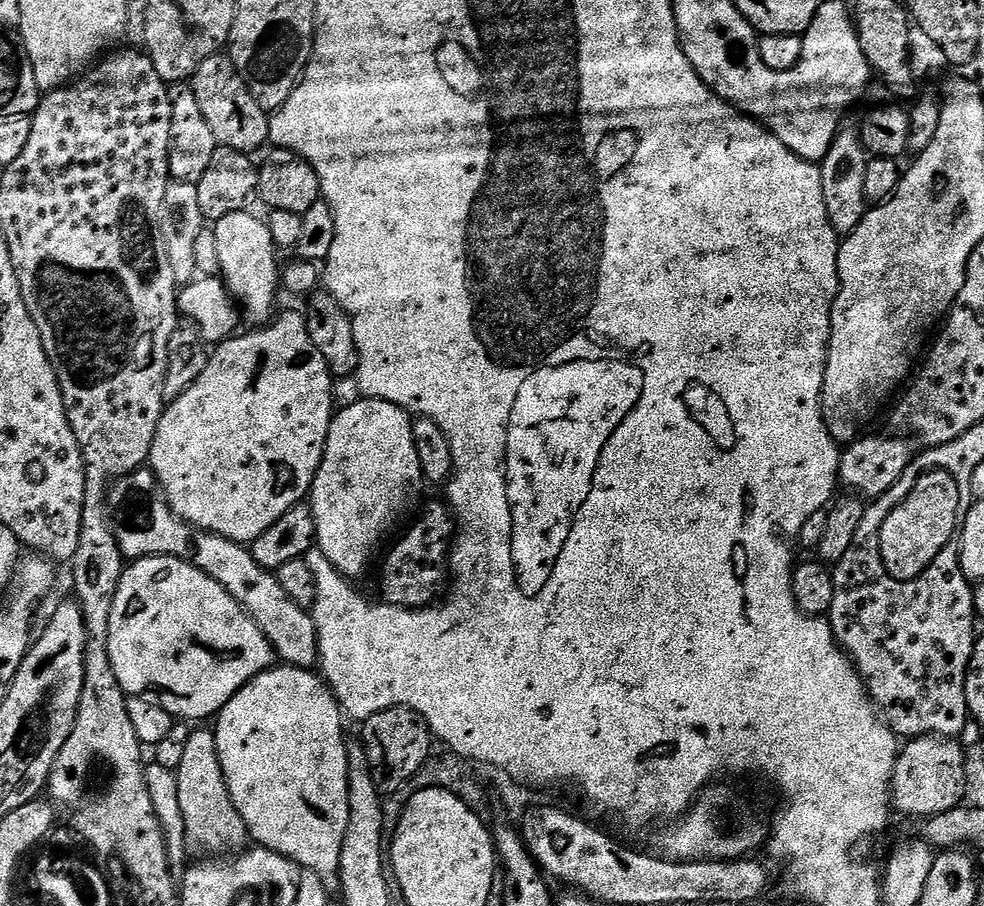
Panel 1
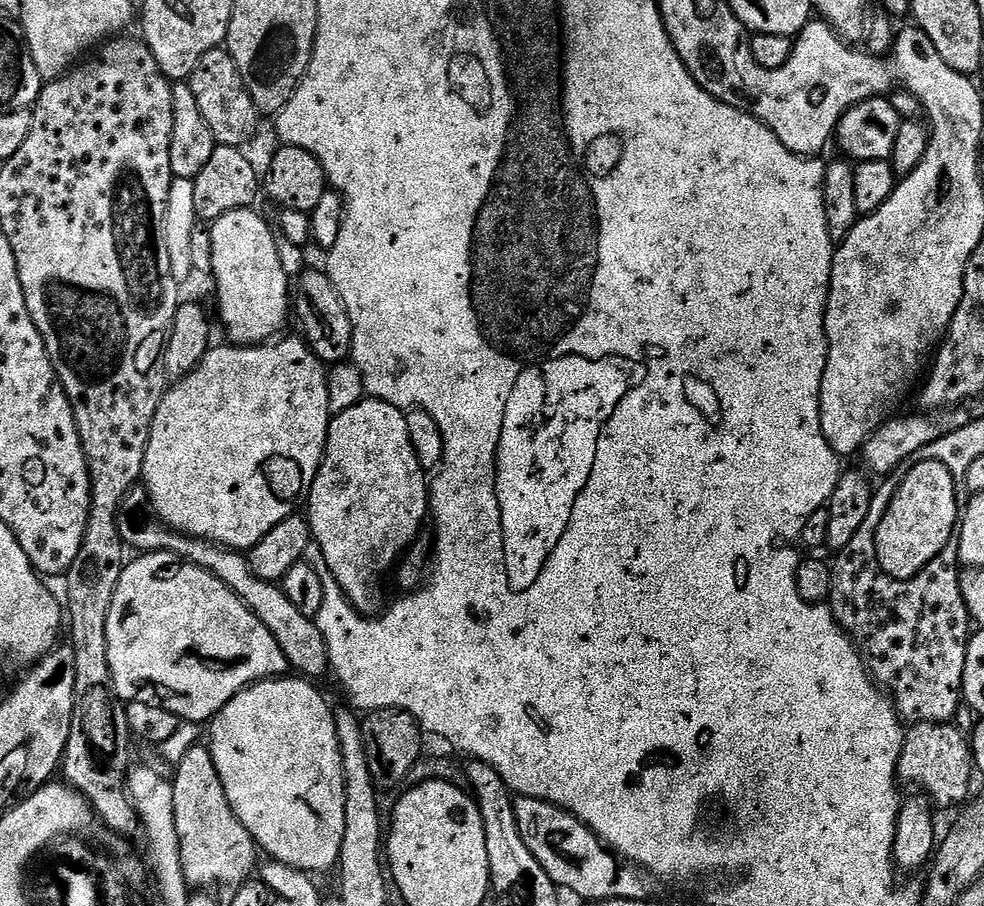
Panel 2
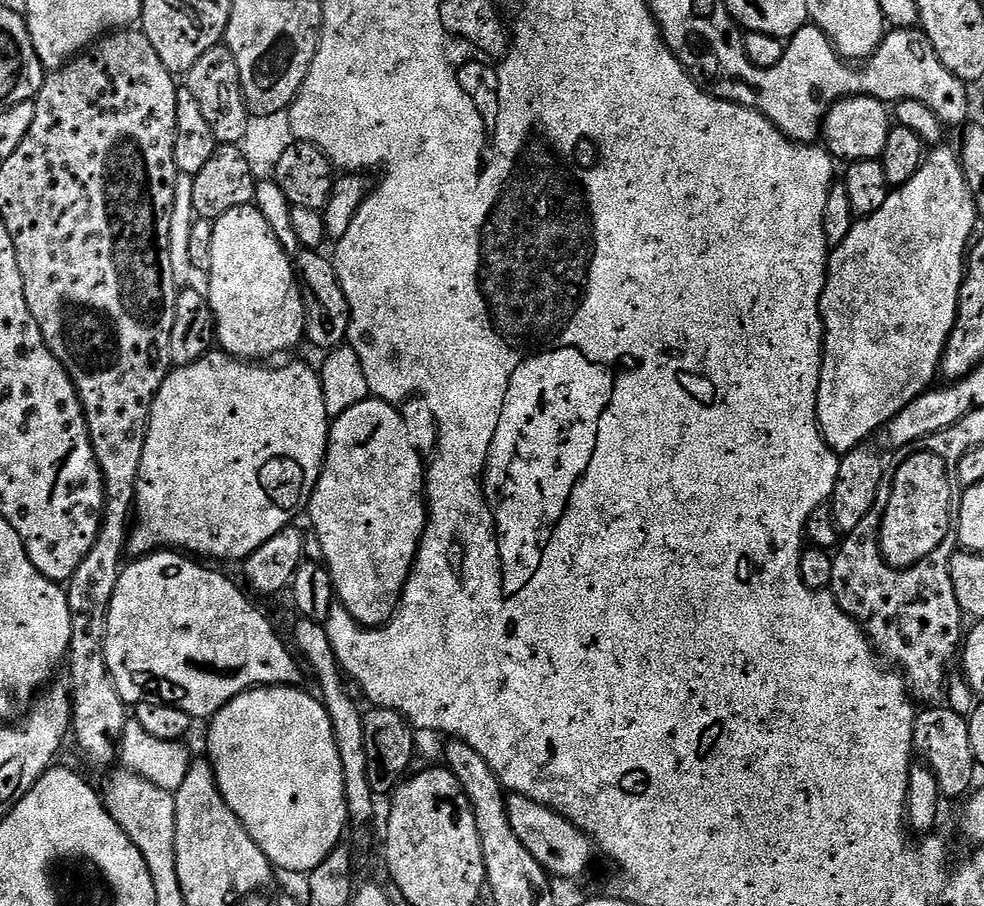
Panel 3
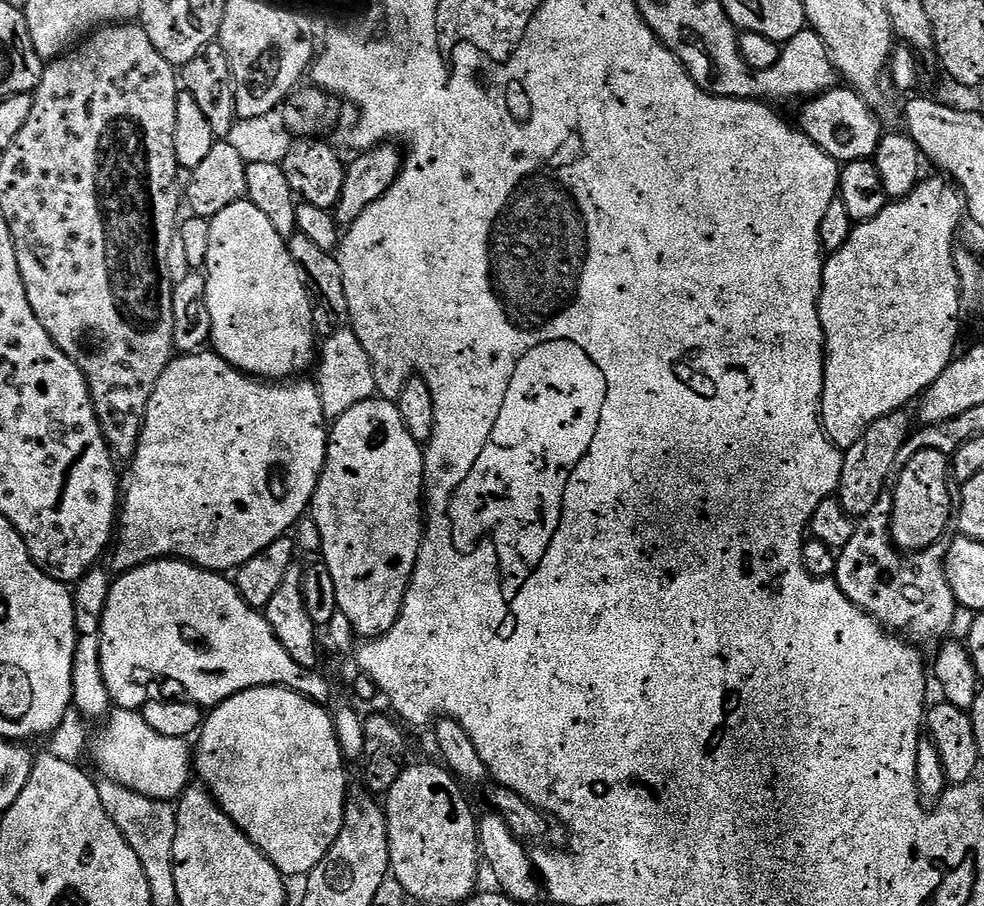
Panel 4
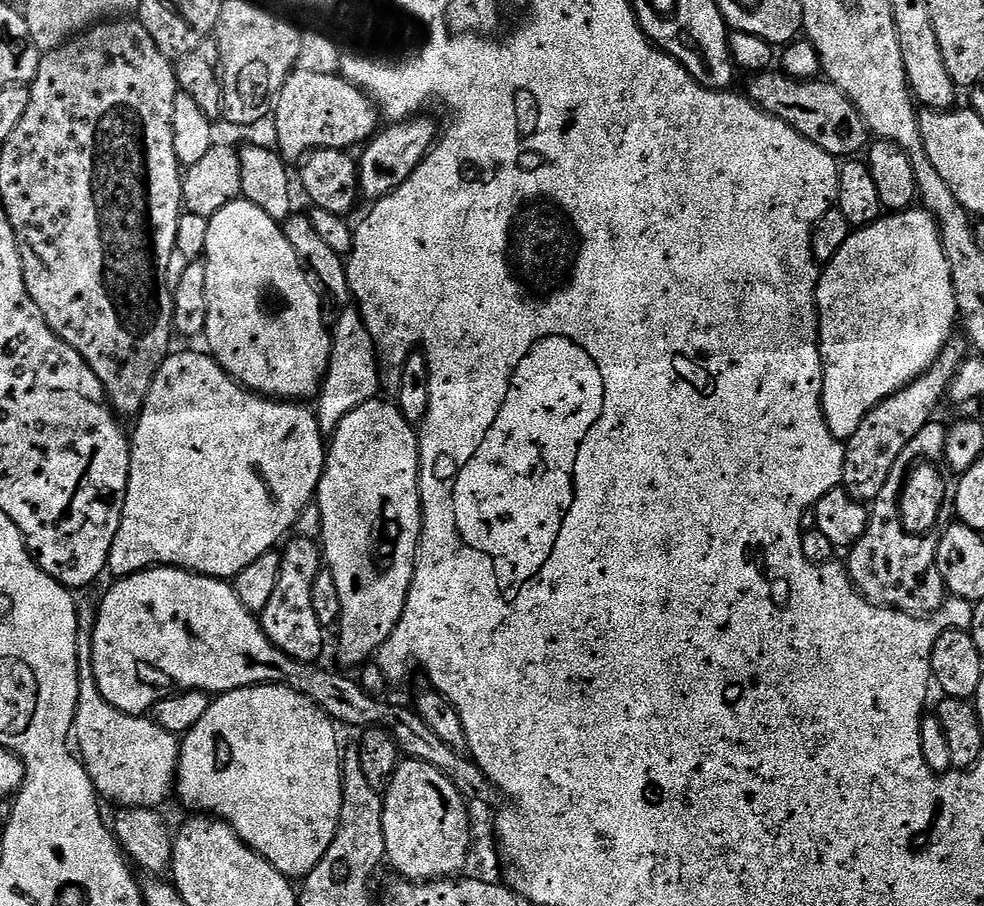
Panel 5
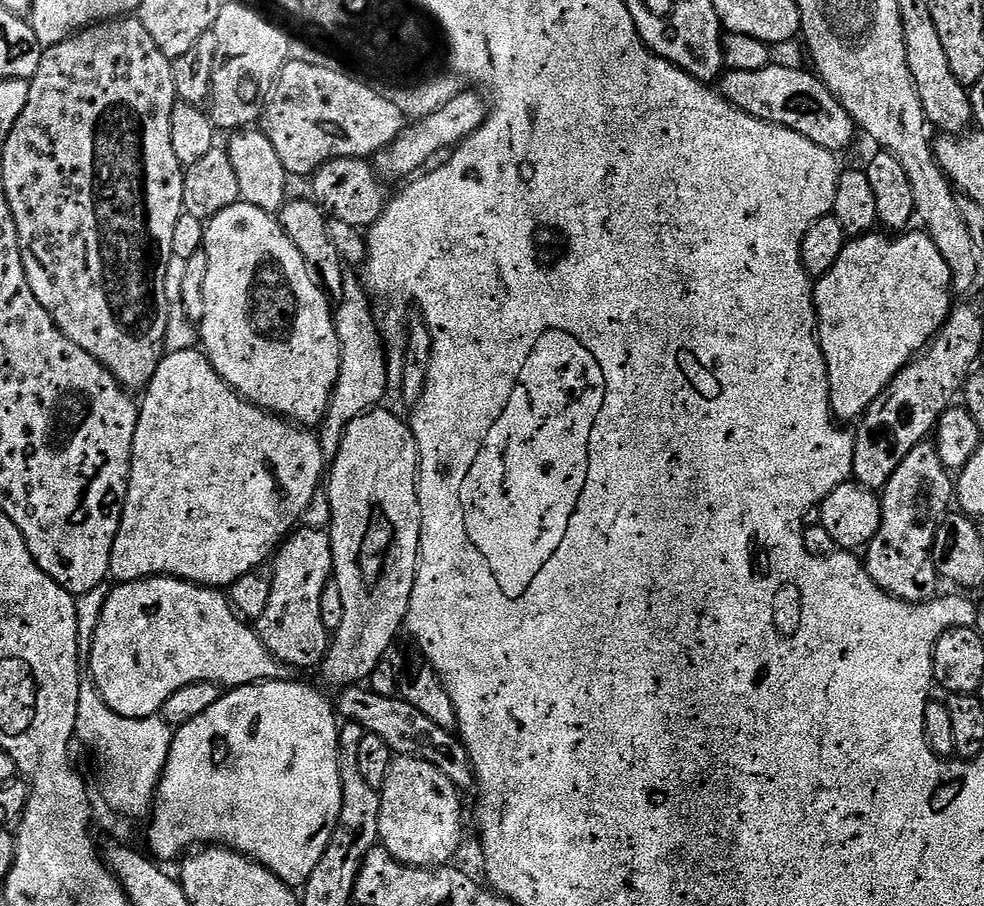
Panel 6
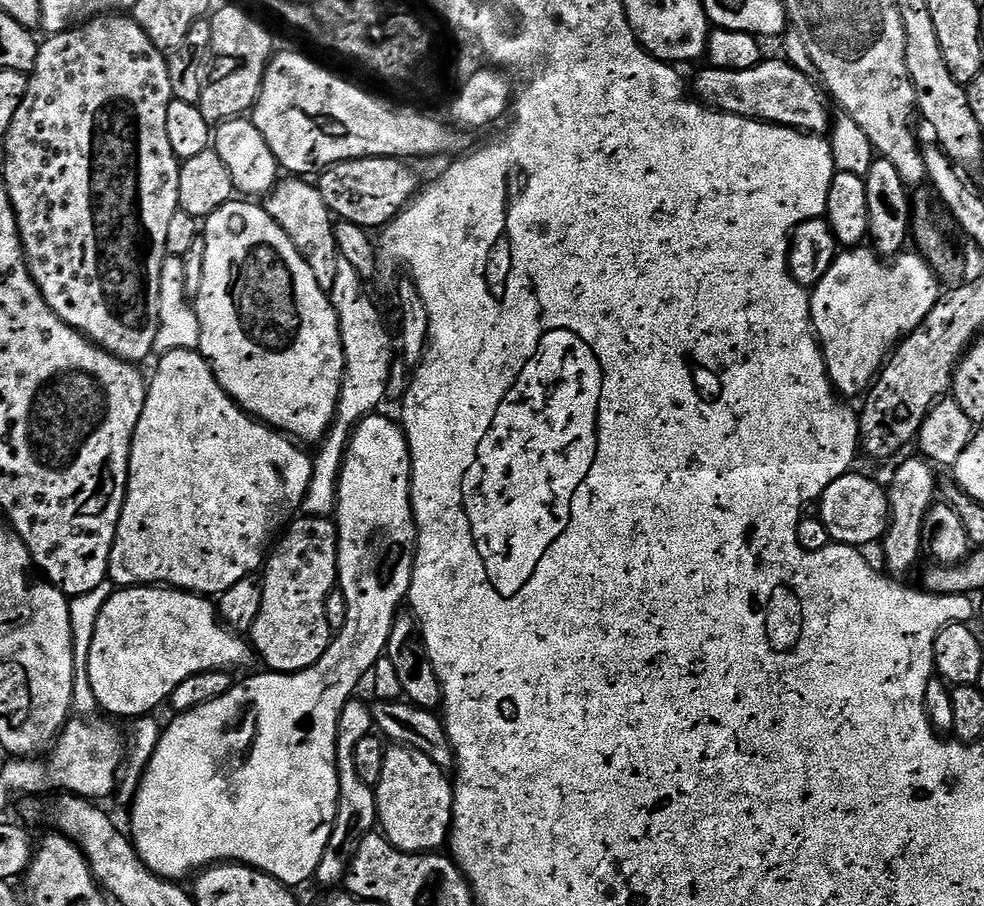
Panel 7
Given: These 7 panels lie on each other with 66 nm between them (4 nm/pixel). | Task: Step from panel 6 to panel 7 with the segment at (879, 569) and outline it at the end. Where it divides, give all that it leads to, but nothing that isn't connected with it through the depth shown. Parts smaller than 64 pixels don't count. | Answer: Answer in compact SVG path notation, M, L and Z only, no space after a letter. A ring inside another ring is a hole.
M923 458L915 459L901 459L901 464L897 466L896 473L892 476L892 485L889 483L886 488L890 519L882 541L885 564L883 567L896 578L904 578L900 576L908 576L915 570L916 563L920 560L920 552L922 556L925 551L924 519L938 500L938 484L936 488L936 476L932 473L933 465Z

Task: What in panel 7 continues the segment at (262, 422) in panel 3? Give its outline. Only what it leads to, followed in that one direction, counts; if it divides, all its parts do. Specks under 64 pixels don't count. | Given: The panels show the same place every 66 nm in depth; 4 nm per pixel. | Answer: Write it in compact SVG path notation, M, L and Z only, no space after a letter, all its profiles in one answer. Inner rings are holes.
M174 350L163 353L159 359L156 373L150 376L148 397L142 410L142 418L138 418L138 426L134 430L132 453L128 463L128 492L124 496L122 514L110 550L108 580L116 586L171 586L185 592L216 598L226 590L230 590L234 582L242 582L242 578L261 571L270 545L277 539L281 529L293 519L294 514L301 511L307 487L310 486L313 457L307 456L303 452L305 449L289 439L285 433L257 422L236 401L231 400L226 390L222 390L222 386L216 381L211 366L199 351Z

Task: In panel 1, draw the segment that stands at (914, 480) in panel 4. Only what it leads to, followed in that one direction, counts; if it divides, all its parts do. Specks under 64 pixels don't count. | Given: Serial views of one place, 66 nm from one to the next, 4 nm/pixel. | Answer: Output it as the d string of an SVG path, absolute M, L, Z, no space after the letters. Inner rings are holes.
M930 471L925 472L920 476L918 482L915 483L914 488L910 494L905 498L899 506L895 507L894 510L886 518L886 522L882 524L879 528L879 556L880 561L883 564L883 569L886 570L888 576L894 578L896 581L912 581L917 577L918 574L922 573L929 567L932 560L938 556L940 552L945 551L951 544L950 540L955 539L957 528L960 524L960 496L962 496L962 489L958 487L957 483L954 481L954 478L951 478L950 474L946 471Z

